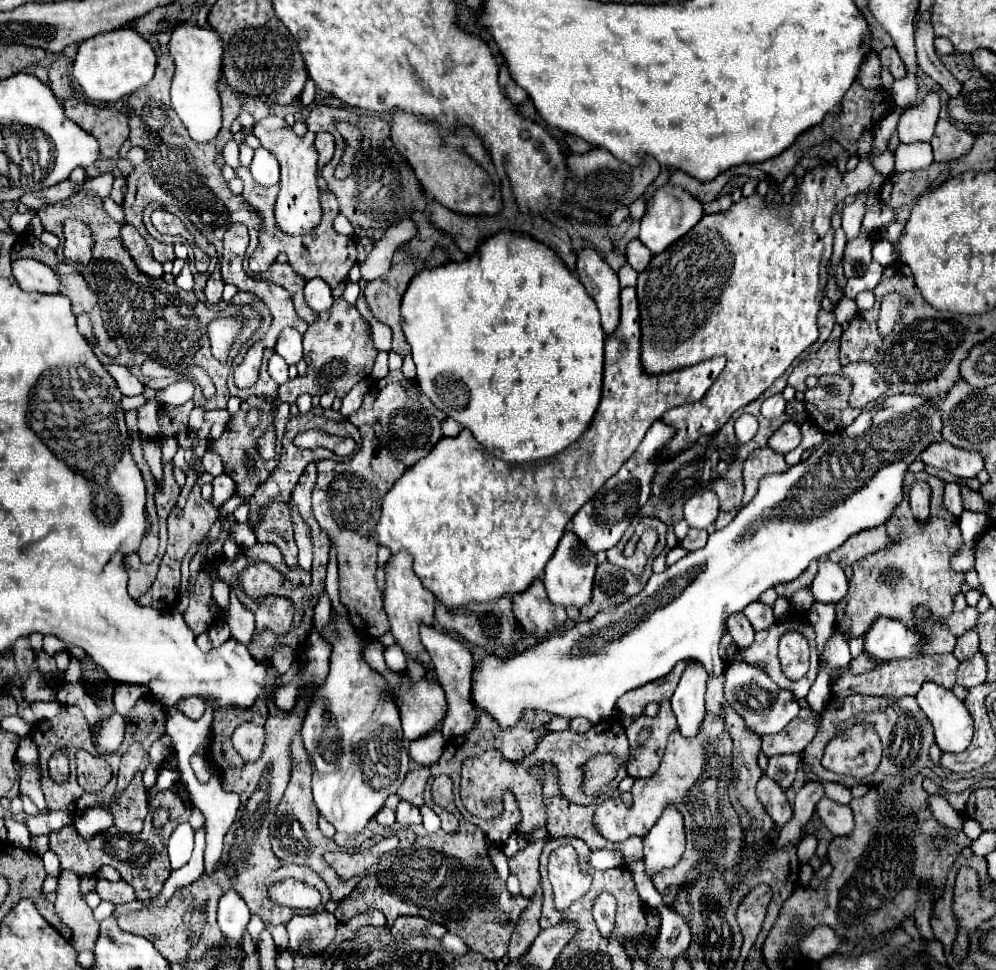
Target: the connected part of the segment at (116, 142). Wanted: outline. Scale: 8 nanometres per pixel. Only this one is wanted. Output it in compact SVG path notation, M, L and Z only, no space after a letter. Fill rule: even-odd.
M75 98L65 100L63 110L69 120L79 124L87 134L91 134L99 142L103 158L117 158L121 144L129 136L129 124L125 114L111 106L79 102Z

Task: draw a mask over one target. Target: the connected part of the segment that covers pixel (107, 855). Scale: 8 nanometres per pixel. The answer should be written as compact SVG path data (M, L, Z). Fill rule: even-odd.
M159 792L151 800L151 810L149 810L149 814L145 818L145 826L139 834L121 832L119 828L111 826L109 830L95 834L91 840L85 840L73 828L73 824L69 824L69 826L63 826L63 828L47 834L49 836L49 848L59 856L63 870L71 870L77 876L89 876L89 874L95 874L103 864L109 864L109 866L117 868L121 878L135 888L137 900L153 900L161 892L165 880L171 874L171 864L169 864L169 856L167 856L167 840L169 840L171 832L175 830L175 826L181 822L181 816L187 812L187 808L173 804L173 806L167 808L171 812L169 822L161 828L155 828L153 826L153 814L161 808L161 804L165 808L165 800L177 800L177 798L173 798L171 792Z

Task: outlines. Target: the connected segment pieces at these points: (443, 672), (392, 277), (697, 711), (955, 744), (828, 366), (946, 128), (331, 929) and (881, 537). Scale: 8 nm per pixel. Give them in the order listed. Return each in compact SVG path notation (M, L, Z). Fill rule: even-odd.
M421 624L419 630L421 630L421 642L423 642L425 650L431 656L435 678L439 680L439 684L443 686L445 696L447 696L449 718L445 718L441 732L443 732L445 740L451 740L451 738L461 736L463 732L471 730L475 726L475 720L477 720L477 710L473 710L473 704L469 700L469 692L471 692L471 670L475 666L475 660L473 660L471 652L467 650L467 646L461 644L459 640L455 640L453 636L449 636L447 632L441 632L435 626L427 626L427 624L425 626Z
M397 248L397 250L395 250L395 256L393 256L391 270L389 270L385 276L369 282L367 288L365 288L365 298L367 298L367 304L369 304L371 314L373 314L381 324L385 324L385 326L389 326L389 328L393 330L393 348L391 348L391 350L397 352L397 354L403 356L403 358L405 358L407 354L411 354L411 350L409 350L409 344L407 344L407 340L405 340L405 334L403 334L403 330L401 330L401 326L399 326L399 304L401 304L403 292L407 290L409 280L417 274L419 264L421 264L421 260L419 260L417 256L407 254L405 250Z
M689 660L679 680L679 686L671 698L671 706L677 716L677 726L687 738L697 734L705 716L705 682L705 666L697 660Z
M925 682L917 692L921 710L933 724L935 742L943 752L963 752L973 738L973 718L965 704L947 688Z
M835 324L833 332L831 332L831 338L821 346L821 350L813 356L809 354L805 360L801 360L793 372L789 374L789 380L787 384L791 388L795 388L797 392L805 392L807 386L805 386L805 378L815 374L815 376L823 376L823 374L839 374L839 336L841 336L841 326Z
M939 120L935 136L931 138L935 162L957 160L967 154L975 144L975 134L967 132L963 126L953 124L951 120Z
M327 910L311 912L311 914L297 914L287 922L289 930L289 948L293 952L307 950L307 952L323 952L335 938L337 920Z
M885 524L875 526L871 530L861 530L857 534L853 534L843 546L839 546L837 550L833 550L833 554L829 554L829 560L841 564L841 566L851 566L853 562L861 560L867 554L873 554L889 544L895 544L895 540L887 534Z

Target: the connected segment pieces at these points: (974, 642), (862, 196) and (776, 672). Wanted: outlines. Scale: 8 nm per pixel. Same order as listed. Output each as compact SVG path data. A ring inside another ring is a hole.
M969 630L965 632L963 636L957 638L957 646L953 650L953 654L959 658L959 660L965 660L965 658L971 658L975 652L979 650L979 634L977 630Z
M863 190L863 192L855 194L855 202L847 204L843 208L843 212L841 212L841 216L843 216L843 230L847 234L847 240L855 238L859 234L859 228L861 228L863 216L865 216L865 206L867 206L869 192L871 190Z
M785 620L785 622L775 622L773 626L769 626L763 632L757 632L751 646L737 650L735 662L745 662L745 664L751 664L751 666L763 666L763 668L767 668L767 674L775 680L775 684L779 684L781 688L787 688L787 690L795 692L797 698L805 698L809 694L809 688L813 686L815 678L817 678L817 666L819 666L819 662L817 662L819 656L817 656L817 648L815 648L813 626L811 624L805 625L802 622L802 633L810 646L810 666L807 676L804 676L801 680L797 680L797 682L787 680L783 676L779 660L777 660L777 642L779 642L779 638L785 632L789 632L793 628L795 628L793 620Z

